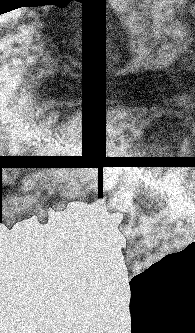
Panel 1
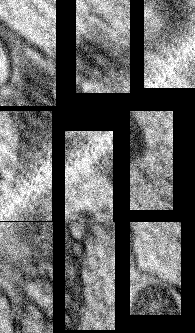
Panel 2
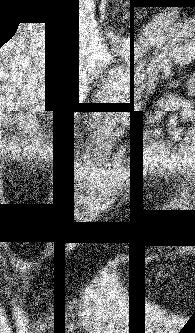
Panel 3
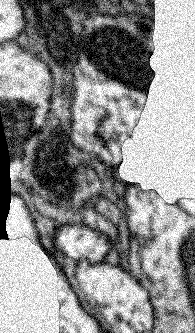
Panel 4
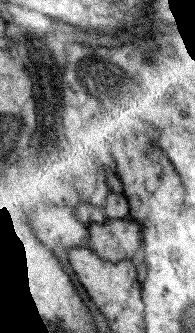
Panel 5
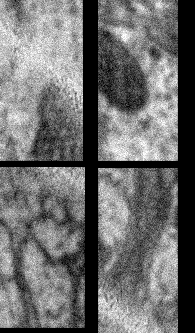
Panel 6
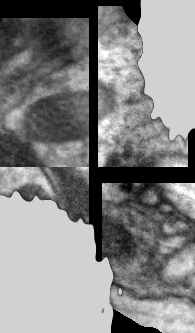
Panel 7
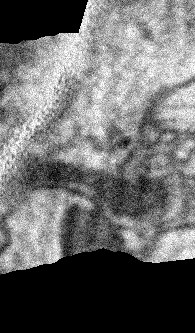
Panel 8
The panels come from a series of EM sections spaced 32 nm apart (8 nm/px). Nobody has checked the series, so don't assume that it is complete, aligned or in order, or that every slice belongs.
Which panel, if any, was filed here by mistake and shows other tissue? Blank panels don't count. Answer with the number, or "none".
none

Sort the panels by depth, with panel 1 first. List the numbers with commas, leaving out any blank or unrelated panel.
1, 5, 3, 6, 2, 7, 8, 4

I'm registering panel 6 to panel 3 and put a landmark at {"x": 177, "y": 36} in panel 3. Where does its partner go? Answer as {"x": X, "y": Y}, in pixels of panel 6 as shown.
{"x": 6, "y": 136}

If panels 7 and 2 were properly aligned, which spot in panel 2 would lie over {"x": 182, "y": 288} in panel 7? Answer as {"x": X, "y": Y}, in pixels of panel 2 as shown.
{"x": 19, "y": 306}

